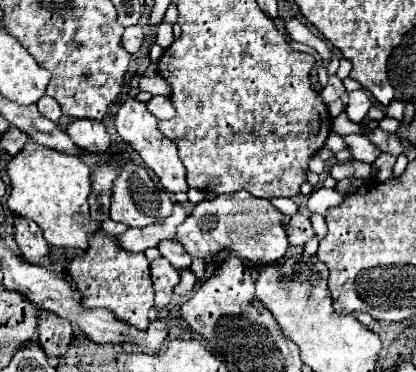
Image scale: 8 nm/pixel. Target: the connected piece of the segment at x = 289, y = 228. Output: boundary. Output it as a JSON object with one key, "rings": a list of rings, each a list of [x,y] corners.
{"rings":[[[301,213],[285,215],[283,217],[283,223],[285,223],[285,231],[287,231],[289,245],[303,245],[305,241],[309,241],[315,235],[313,229],[311,229],[309,217],[305,217]]]}

